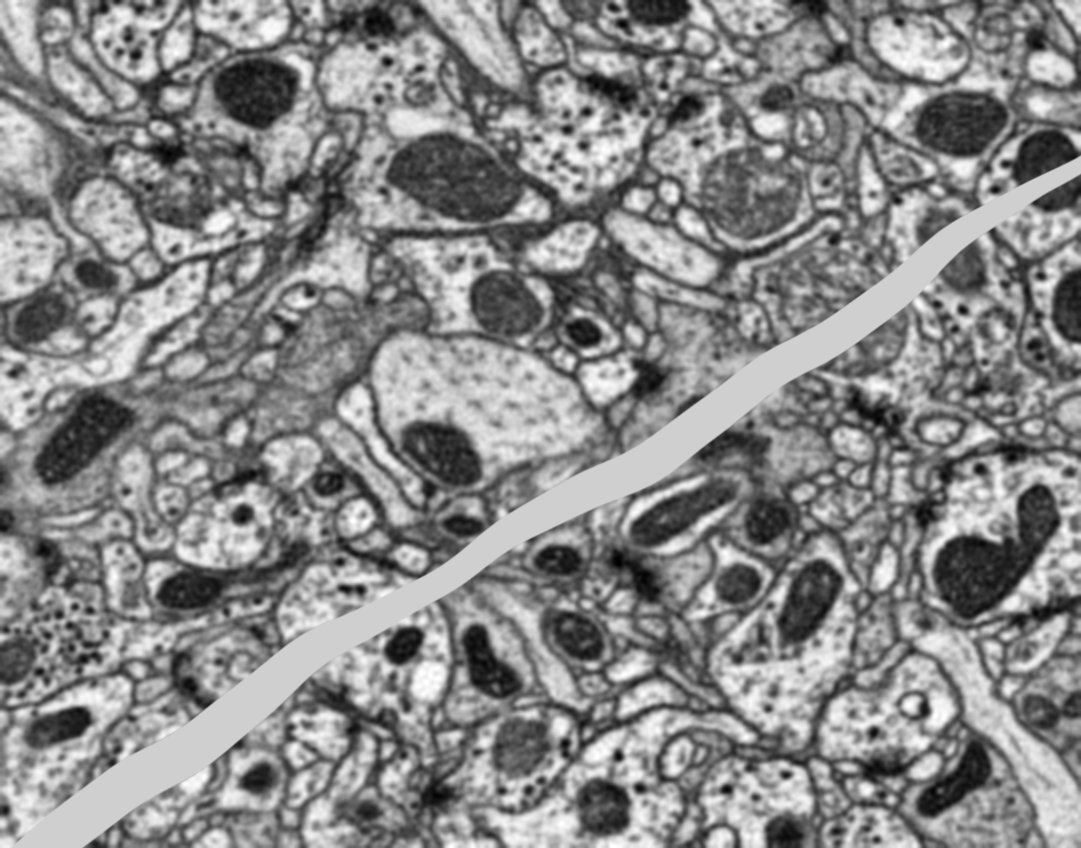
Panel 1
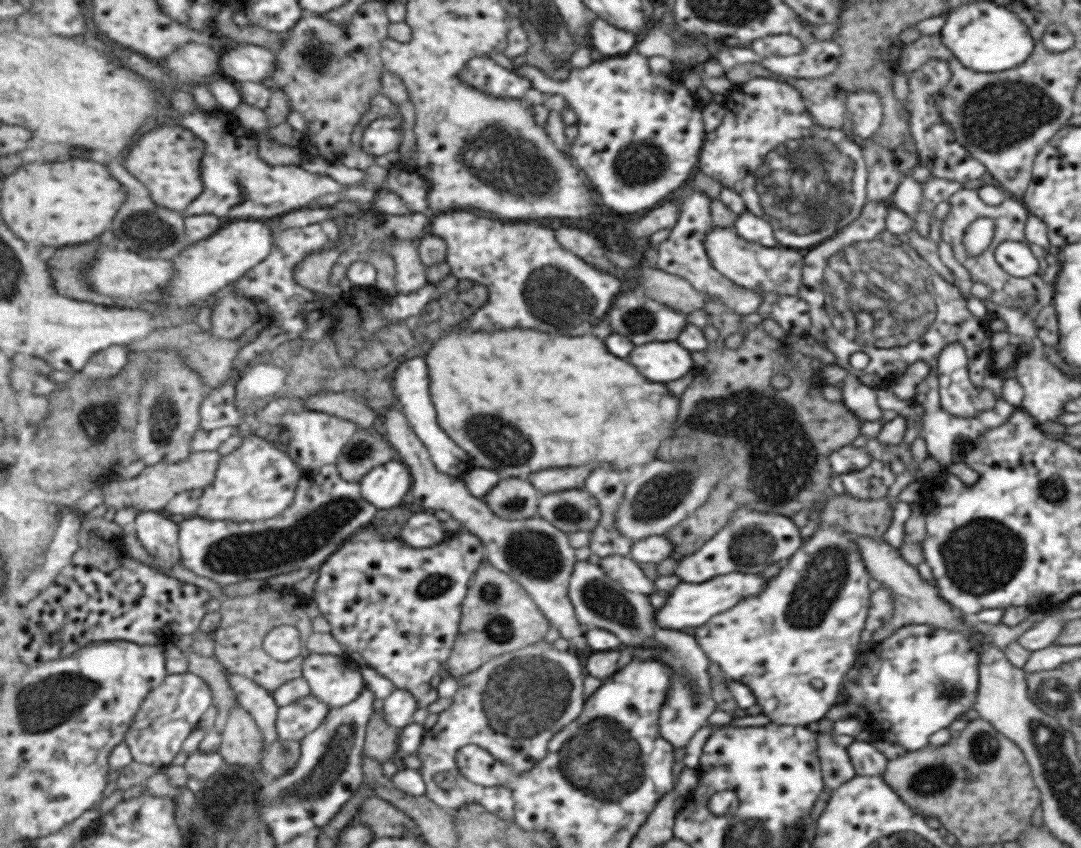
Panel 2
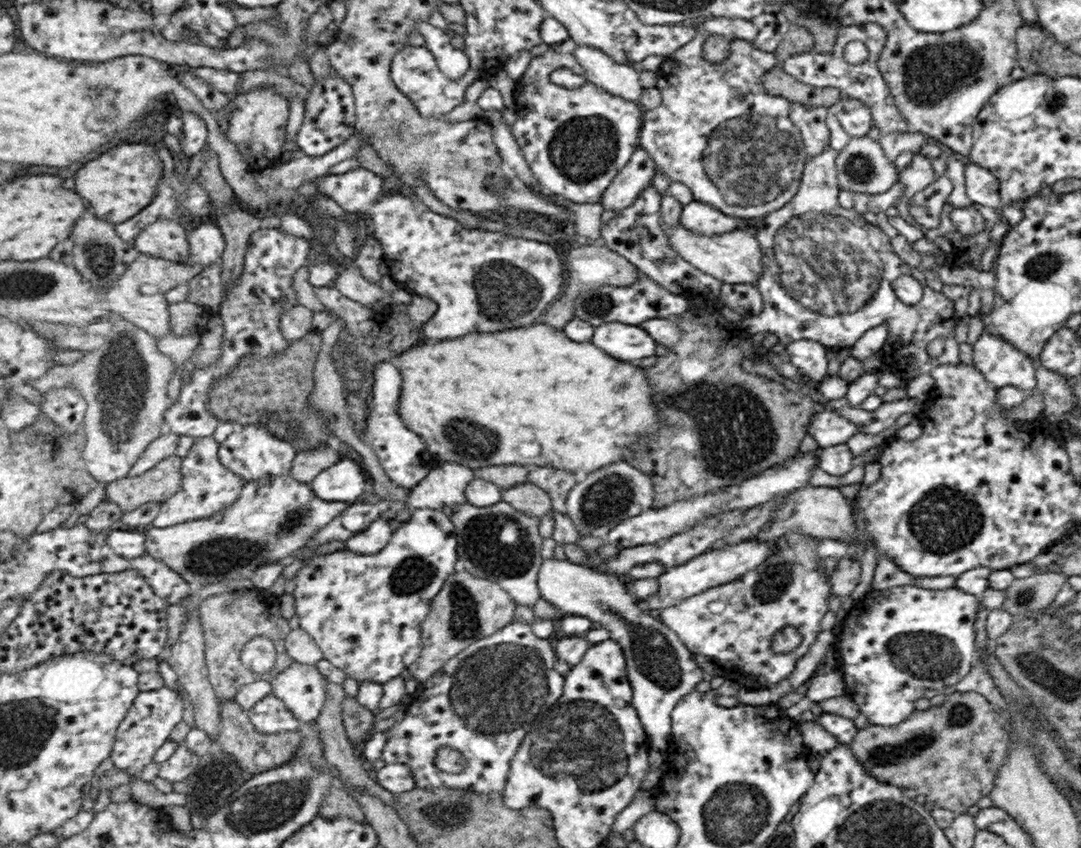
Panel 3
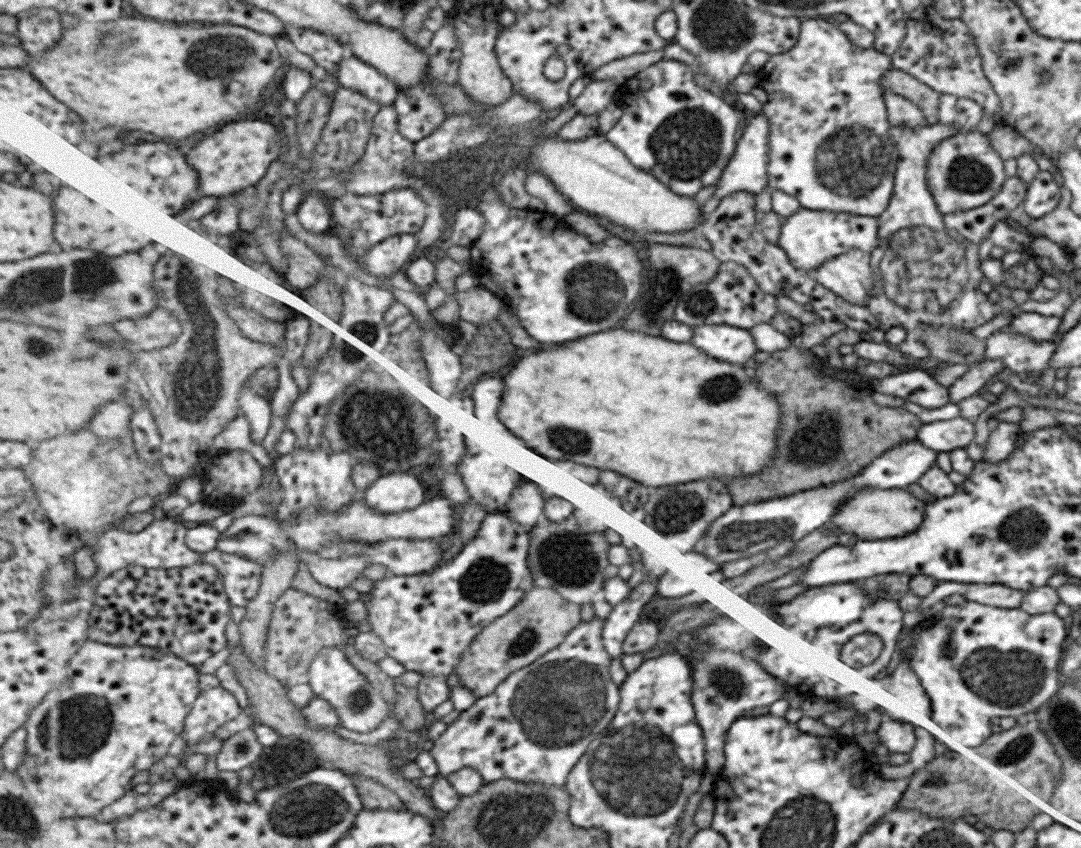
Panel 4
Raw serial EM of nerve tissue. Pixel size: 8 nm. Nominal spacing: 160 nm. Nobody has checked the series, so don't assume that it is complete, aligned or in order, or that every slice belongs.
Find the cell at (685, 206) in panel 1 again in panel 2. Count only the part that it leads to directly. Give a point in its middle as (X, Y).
(748, 226)

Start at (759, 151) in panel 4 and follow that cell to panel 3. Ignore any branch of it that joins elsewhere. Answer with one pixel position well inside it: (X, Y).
(631, 182)

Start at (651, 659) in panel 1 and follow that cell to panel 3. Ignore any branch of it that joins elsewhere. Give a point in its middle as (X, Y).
(714, 569)

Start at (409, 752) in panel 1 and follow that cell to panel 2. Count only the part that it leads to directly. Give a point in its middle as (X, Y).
(399, 707)

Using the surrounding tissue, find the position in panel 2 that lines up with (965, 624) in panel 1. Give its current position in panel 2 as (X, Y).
(983, 603)

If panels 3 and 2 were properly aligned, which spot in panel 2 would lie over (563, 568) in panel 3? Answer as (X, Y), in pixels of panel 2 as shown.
(593, 583)

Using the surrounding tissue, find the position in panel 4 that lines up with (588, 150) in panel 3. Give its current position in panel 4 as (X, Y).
(692, 146)

